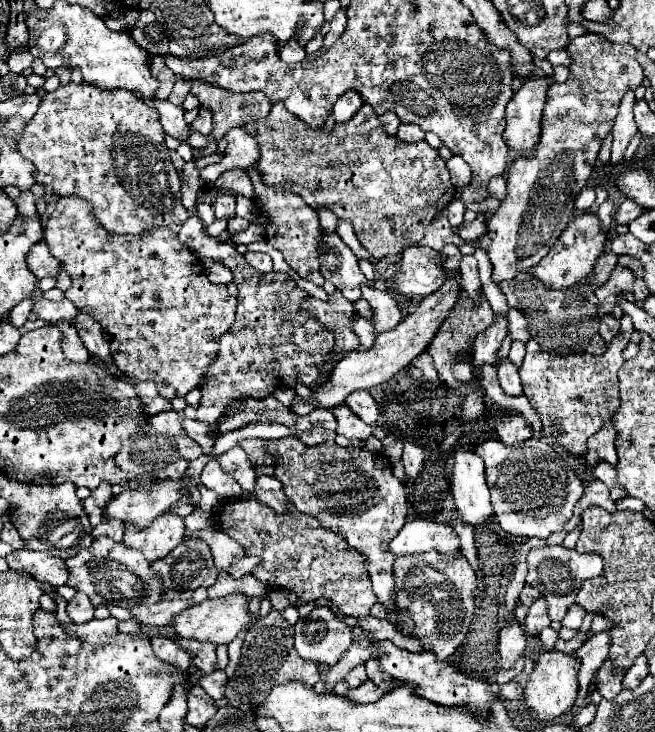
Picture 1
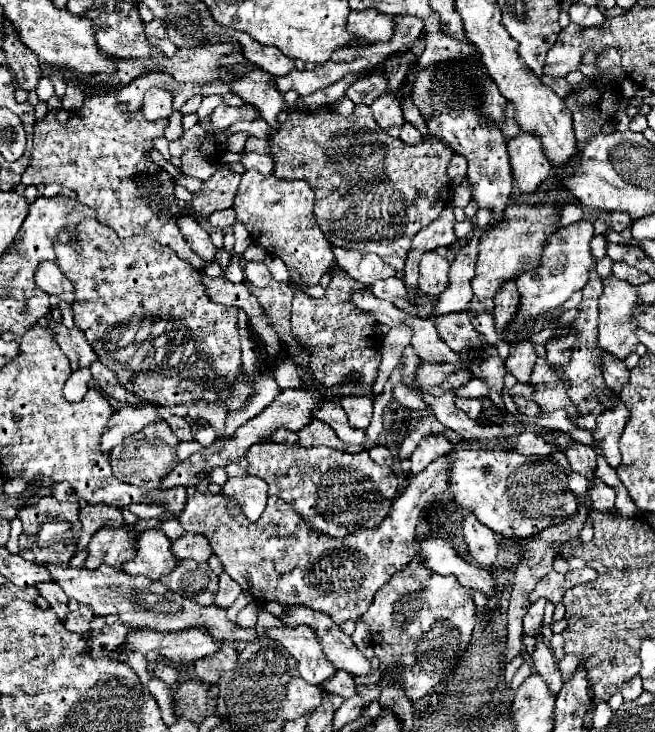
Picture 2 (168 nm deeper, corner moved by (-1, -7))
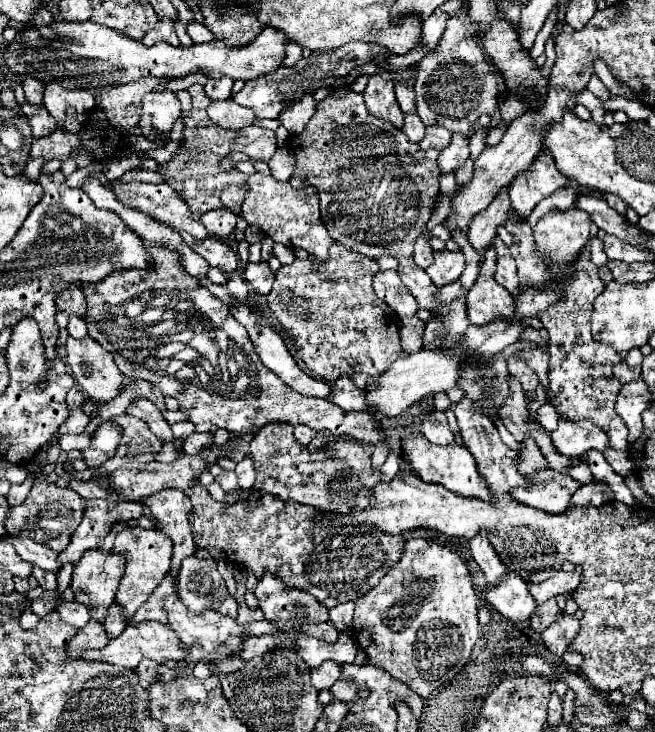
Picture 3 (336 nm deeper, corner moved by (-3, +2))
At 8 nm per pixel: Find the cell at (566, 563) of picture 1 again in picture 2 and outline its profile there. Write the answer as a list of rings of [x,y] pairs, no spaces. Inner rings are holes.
[[[589,567],[585,569],[579,569],[579,571],[573,571],[569,575],[559,575],[555,569],[549,569],[549,573],[537,583],[537,587],[531,591],[529,595],[529,601],[537,601],[539,597],[545,597],[547,601],[553,601],[555,605],[561,603],[563,595],[575,587],[575,585],[581,585],[581,583],[587,583],[587,581],[595,581],[597,579],[597,573]]]

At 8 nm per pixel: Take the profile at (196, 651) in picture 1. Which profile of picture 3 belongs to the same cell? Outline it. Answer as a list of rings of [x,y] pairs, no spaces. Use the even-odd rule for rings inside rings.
[[[267,636],[245,638],[241,658],[243,658],[243,660],[251,660],[253,656],[261,656],[263,652],[267,652],[267,650],[271,650],[271,648],[279,648],[279,646],[283,646],[283,642],[275,642],[275,638],[267,638]]]

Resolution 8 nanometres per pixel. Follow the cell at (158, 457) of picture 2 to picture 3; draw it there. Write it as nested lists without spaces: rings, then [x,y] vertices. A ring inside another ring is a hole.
[[[121,414],[113,420],[123,428],[123,436],[115,452],[115,458],[103,464],[103,474],[111,474],[115,470],[131,470],[141,464],[153,462],[163,446],[163,440],[151,434],[147,424],[139,418]]]

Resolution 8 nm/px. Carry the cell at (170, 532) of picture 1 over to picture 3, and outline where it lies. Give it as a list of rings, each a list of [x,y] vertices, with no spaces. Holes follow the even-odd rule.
[[[141,526],[125,528],[123,532],[117,534],[113,552],[123,552],[127,556],[125,574],[121,578],[121,584],[119,584],[115,600],[121,604],[125,620],[129,620],[135,614],[135,610],[153,594],[153,590],[157,588],[157,584],[167,574],[169,564],[171,564],[171,538],[167,538],[157,528],[149,528],[149,530],[145,530]]]

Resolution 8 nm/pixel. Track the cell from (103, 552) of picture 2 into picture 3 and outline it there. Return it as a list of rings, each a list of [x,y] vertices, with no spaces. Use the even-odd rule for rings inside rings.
[[[95,548],[95,550],[85,550],[83,558],[75,564],[71,588],[75,592],[75,600],[79,600],[81,604],[85,604],[91,610],[91,618],[93,620],[103,622],[107,608],[115,602],[115,592],[117,592],[119,580],[123,576],[125,562],[127,562],[127,558],[123,554],[103,552],[99,548]]]

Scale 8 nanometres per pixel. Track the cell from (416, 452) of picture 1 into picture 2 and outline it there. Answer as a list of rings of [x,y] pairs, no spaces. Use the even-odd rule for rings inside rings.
[[[427,435],[419,441],[419,445],[415,447],[413,455],[411,455],[411,473],[417,475],[421,473],[433,459],[447,455],[453,449],[453,443],[445,437],[445,435]]]

